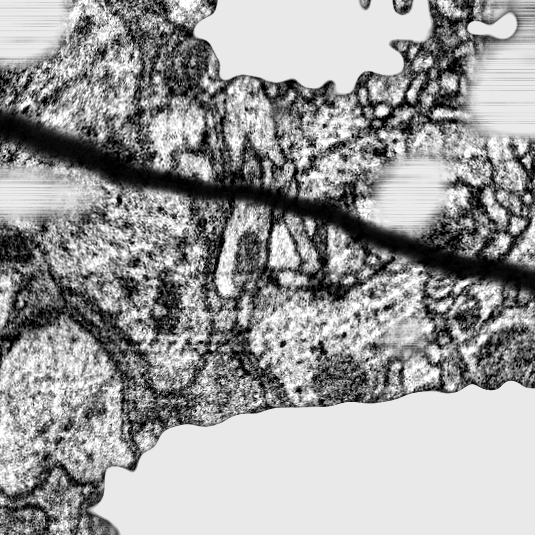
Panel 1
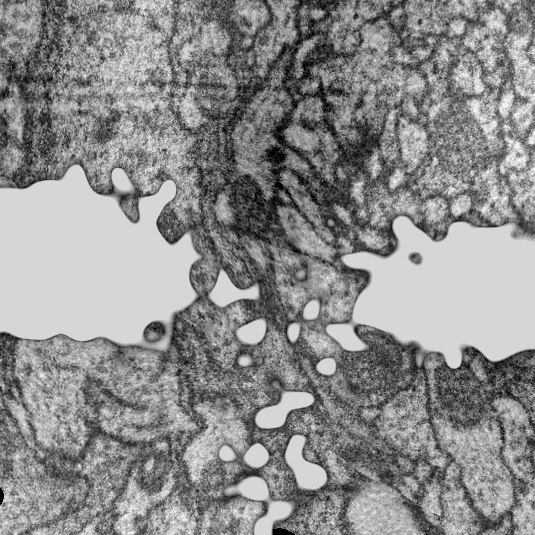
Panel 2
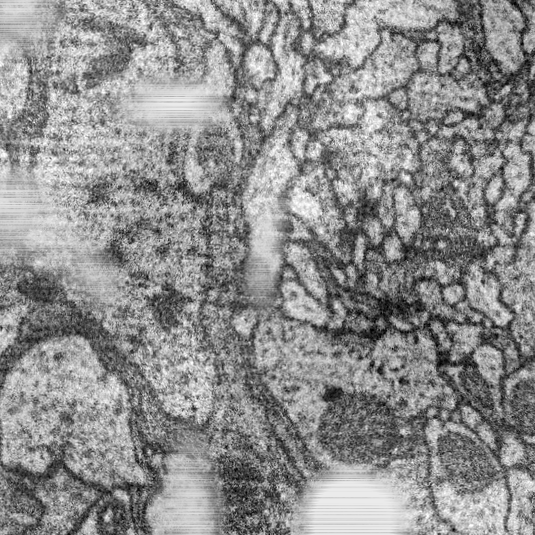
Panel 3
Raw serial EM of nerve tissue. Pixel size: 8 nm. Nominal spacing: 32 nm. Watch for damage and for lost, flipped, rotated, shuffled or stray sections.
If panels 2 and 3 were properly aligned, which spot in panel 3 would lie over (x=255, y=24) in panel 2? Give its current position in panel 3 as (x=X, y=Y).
(x=261, y=77)

